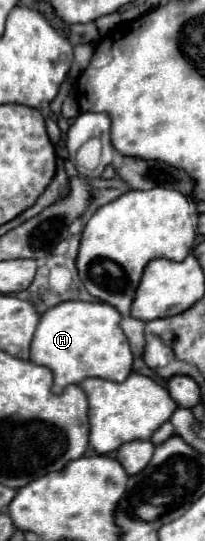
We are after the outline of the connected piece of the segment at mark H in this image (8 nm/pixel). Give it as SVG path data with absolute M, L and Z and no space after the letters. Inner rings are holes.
M65 301L41 315L31 341L31 361L53 371L53 393L63 393L65 387L81 383L87 377L101 377L119 383L127 379L131 373L133 355L119 323L119 311L107 303L97 301Z

